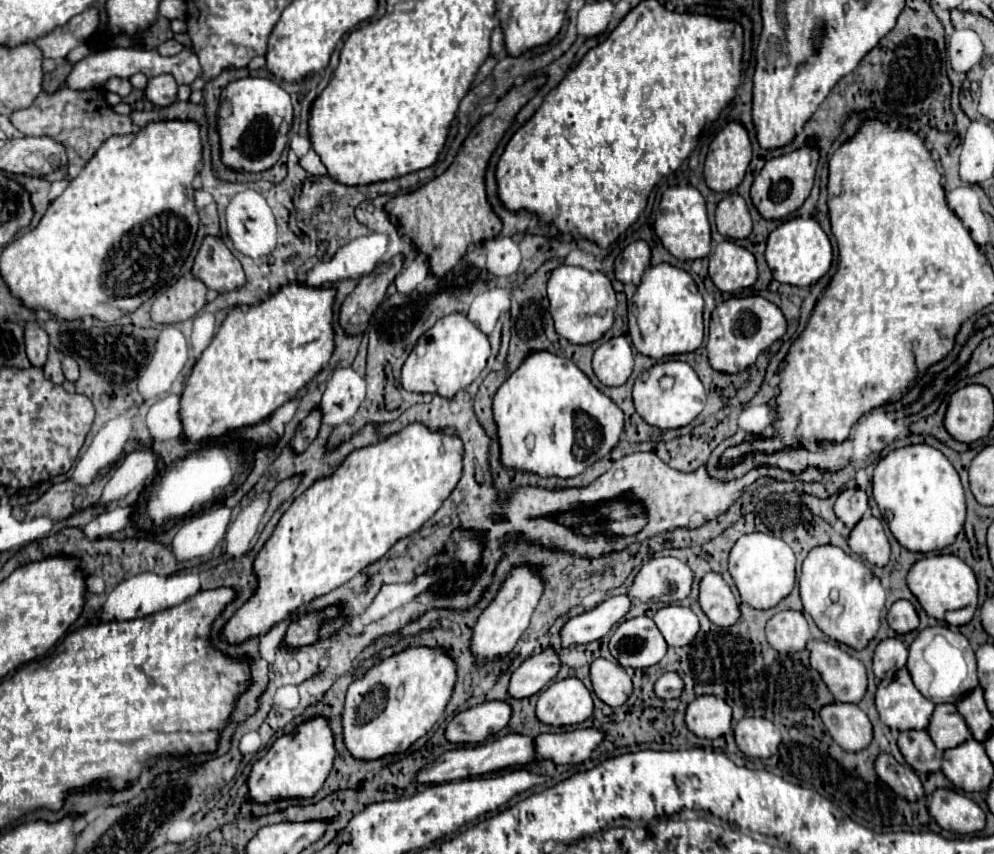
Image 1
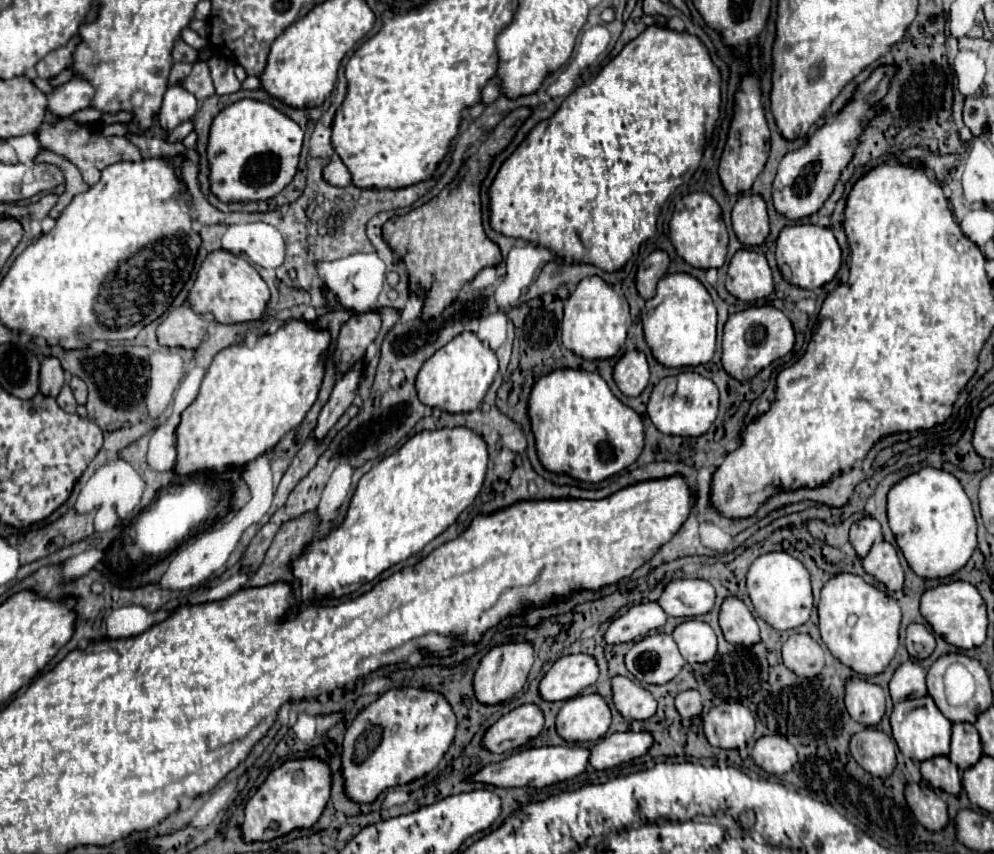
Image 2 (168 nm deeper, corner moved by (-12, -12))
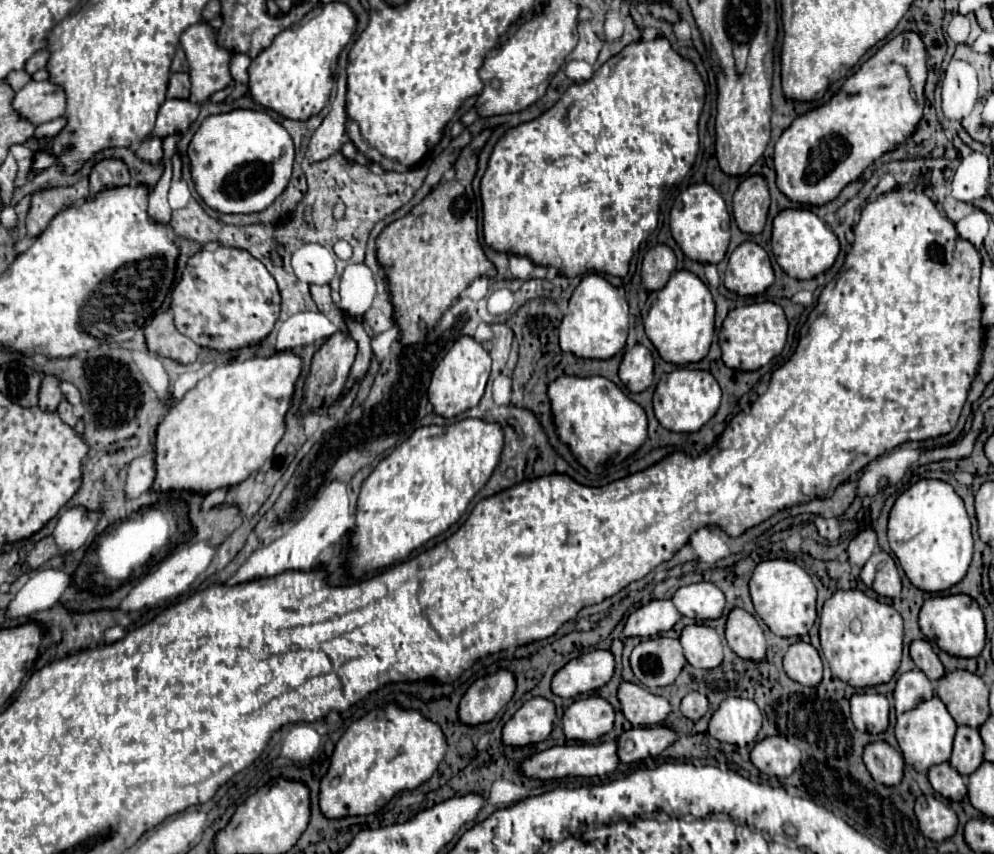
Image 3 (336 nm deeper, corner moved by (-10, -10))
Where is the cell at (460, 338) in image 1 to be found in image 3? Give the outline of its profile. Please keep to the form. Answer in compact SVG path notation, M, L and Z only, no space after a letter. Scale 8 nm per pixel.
M462 336L454 342L454 346L448 350L448 354L442 358L442 362L436 366L430 386L428 386L428 400L434 406L434 412L452 418L468 408L478 406L486 380L490 376L490 354L470 336Z

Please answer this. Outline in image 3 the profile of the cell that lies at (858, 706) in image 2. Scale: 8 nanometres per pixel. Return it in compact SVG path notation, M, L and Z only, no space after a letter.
M854 694L850 698L852 722L858 730L880 734L888 728L888 700L882 694Z

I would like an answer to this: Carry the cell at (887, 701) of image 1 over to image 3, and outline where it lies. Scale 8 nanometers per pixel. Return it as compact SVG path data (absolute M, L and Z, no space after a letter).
M930 698L922 702L922 706L916 706L914 710L908 710L906 714L898 714L896 718L896 740L904 754L906 764L914 766L918 772L926 772L930 766L946 762L952 752L952 740L956 734L956 722L942 704L940 698Z

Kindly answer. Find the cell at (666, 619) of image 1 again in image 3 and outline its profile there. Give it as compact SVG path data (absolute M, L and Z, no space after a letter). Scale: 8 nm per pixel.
M706 624L686 626L680 634L686 660L694 668L716 668L722 662L722 642L714 628Z

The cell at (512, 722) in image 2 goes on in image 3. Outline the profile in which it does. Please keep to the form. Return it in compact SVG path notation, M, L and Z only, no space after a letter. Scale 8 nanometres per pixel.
M532 698L504 724L502 742L508 746L528 746L548 738L552 720L556 716L554 704L546 698Z

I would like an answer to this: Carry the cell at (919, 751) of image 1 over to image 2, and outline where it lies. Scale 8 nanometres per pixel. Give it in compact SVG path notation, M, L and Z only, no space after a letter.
M936 756L932 760L926 760L920 764L922 776L924 780L928 780L934 788L942 788L948 794L958 794L962 790L962 786L950 786L950 760L946 756Z

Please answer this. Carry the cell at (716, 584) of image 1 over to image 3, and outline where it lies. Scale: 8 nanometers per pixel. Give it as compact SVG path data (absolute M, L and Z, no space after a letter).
M732 608L726 620L728 646L744 660L764 660L766 640L756 618L744 608Z

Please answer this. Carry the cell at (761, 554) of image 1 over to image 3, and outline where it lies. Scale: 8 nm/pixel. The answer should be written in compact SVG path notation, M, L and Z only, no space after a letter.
M780 558L760 562L750 578L750 596L756 614L776 636L804 636L816 620L816 588L812 584L812 578L796 562Z

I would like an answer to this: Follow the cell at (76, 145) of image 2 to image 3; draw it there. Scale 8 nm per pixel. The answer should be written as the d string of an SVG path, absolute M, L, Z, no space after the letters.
M104 158L92 166L88 178L90 178L90 194L96 194L106 186L128 184L130 172L128 172L128 166L124 160Z

